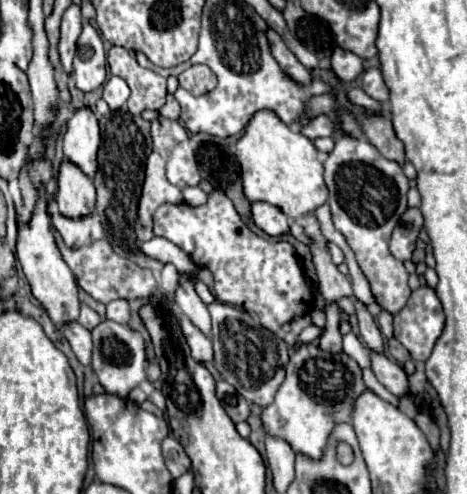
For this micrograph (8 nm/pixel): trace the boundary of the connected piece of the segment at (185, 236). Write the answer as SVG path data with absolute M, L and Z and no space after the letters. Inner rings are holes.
M214 190L214 194L208 196L208 202L198 208L184 202L176 206L162 204L156 210L154 220L156 236L172 240L182 250L186 250L198 266L210 268L214 274L218 302L244 308L246 312L256 312L260 324L266 330L278 332L282 324L290 322L296 314L306 314L314 308L312 288L304 278L292 244L284 240L268 240L248 230L240 214L234 210L232 200L226 198L224 192ZM208 216L210 222L206 222ZM232 218L236 222L232 222Z

